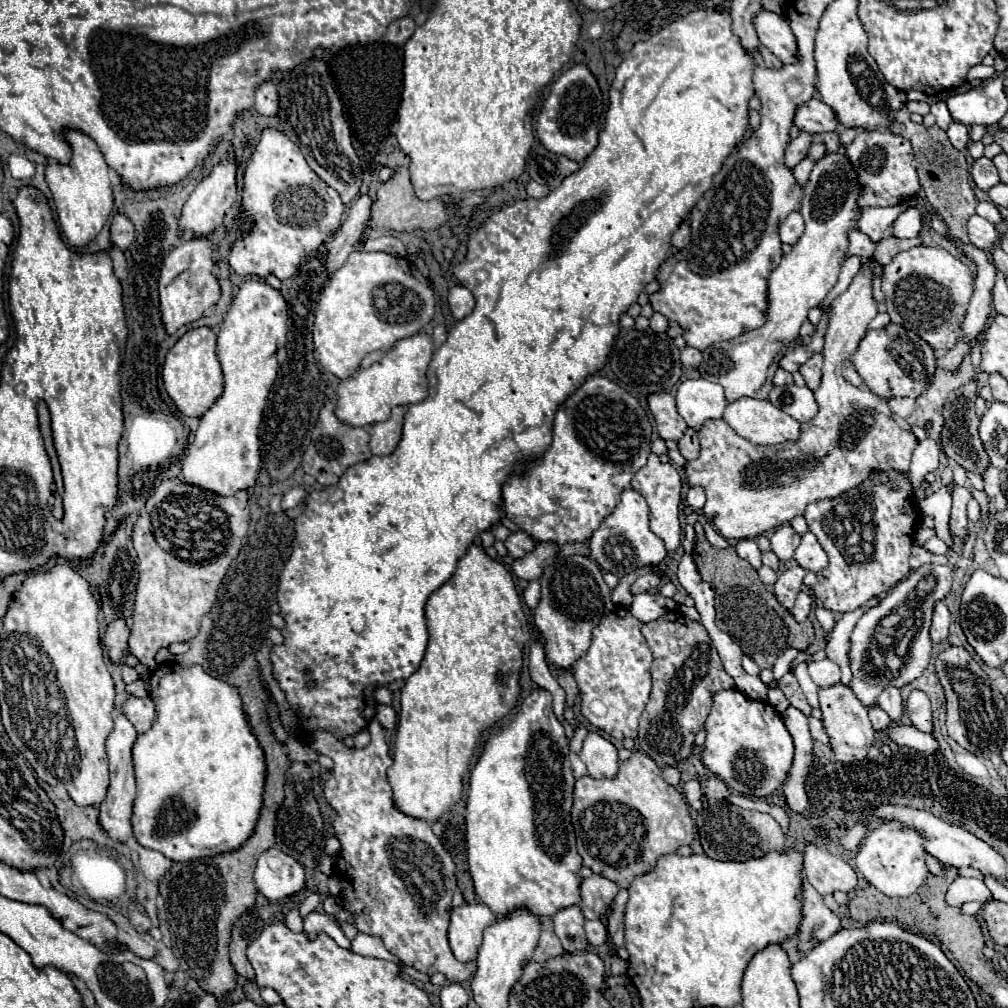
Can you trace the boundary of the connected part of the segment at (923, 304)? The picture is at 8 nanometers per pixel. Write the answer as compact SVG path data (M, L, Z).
M920 245L908 251L900 251L898 255L892 257L892 261L884 269L882 291L886 293L886 307L892 323L898 323L910 331L916 331L934 351L948 351L958 341L960 325L966 315L970 295L974 291L974 273L962 259L950 255L946 249Z

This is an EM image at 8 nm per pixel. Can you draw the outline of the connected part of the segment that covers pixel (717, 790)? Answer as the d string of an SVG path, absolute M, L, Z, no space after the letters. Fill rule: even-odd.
M710 777L708 783L706 783L706 787L704 787L704 797L706 797L706 799L718 799L718 801L724 801L724 799L730 797L730 791L728 791L728 787L724 785L722 779Z

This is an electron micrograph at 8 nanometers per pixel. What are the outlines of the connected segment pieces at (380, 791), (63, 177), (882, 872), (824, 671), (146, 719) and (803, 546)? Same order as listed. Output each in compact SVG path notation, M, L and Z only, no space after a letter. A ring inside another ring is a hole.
M374 717L368 725L372 741L362 747L344 747L344 741L332 735L332 731L314 731L310 737L310 747L316 753L332 757L334 769L330 779L324 785L324 795L328 803L336 809L338 817L334 821L336 837L342 843L338 855L338 877L342 881L342 905L354 915L354 927L362 933L378 935L386 949L404 961L410 967L416 967L422 973L444 973L450 983L462 983L476 971L476 963L460 963L450 951L448 945L448 925L452 911L452 895L456 889L454 861L442 847L440 839L432 833L430 825L422 819L408 817L400 813L392 803L392 789L386 779L386 769L392 765L388 745L384 739L384 729Z
M66 131L66 139L72 147L72 161L70 165L50 161L46 165L46 181L56 203L62 233L66 235L70 245L84 247L96 239L96 235L102 231L106 219L112 213L114 195L110 189L110 169L102 151L88 135L80 131Z
M886 821L864 837L864 843L860 845L856 855L856 867L866 877L866 881L884 895L908 897L924 885L924 879L928 875L924 857L924 835L920 831L904 827L898 821Z
M830 659L810 661L808 673L818 687L832 687L832 685L840 683L840 667Z
M130 697L124 707L122 713L130 719L130 723L136 727L138 733L144 733L152 727L154 719L156 719L156 709L150 697L146 699L138 699L138 697Z
M810 531L806 535L802 535L802 543L798 545L798 549L794 551L794 559L798 561L800 567L808 569L808 571L822 571L828 565L828 555L822 549L822 545L818 543L816 535L812 535Z

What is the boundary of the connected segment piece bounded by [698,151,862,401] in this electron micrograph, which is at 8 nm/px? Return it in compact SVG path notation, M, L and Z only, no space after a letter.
M844 151L826 153L820 161L816 161L800 207L806 229L768 279L768 321L736 339L720 341L702 353L702 363L698 367L700 375L722 385L728 401L736 401L740 397L768 399L768 393L774 387L772 377L778 369L778 361L798 337L800 325L806 321L808 311L812 307L820 307L828 291L838 281L838 273L848 251L848 233L858 229L862 209L856 199L860 197L860 191L862 187L858 175L852 169L852 163L848 163Z

